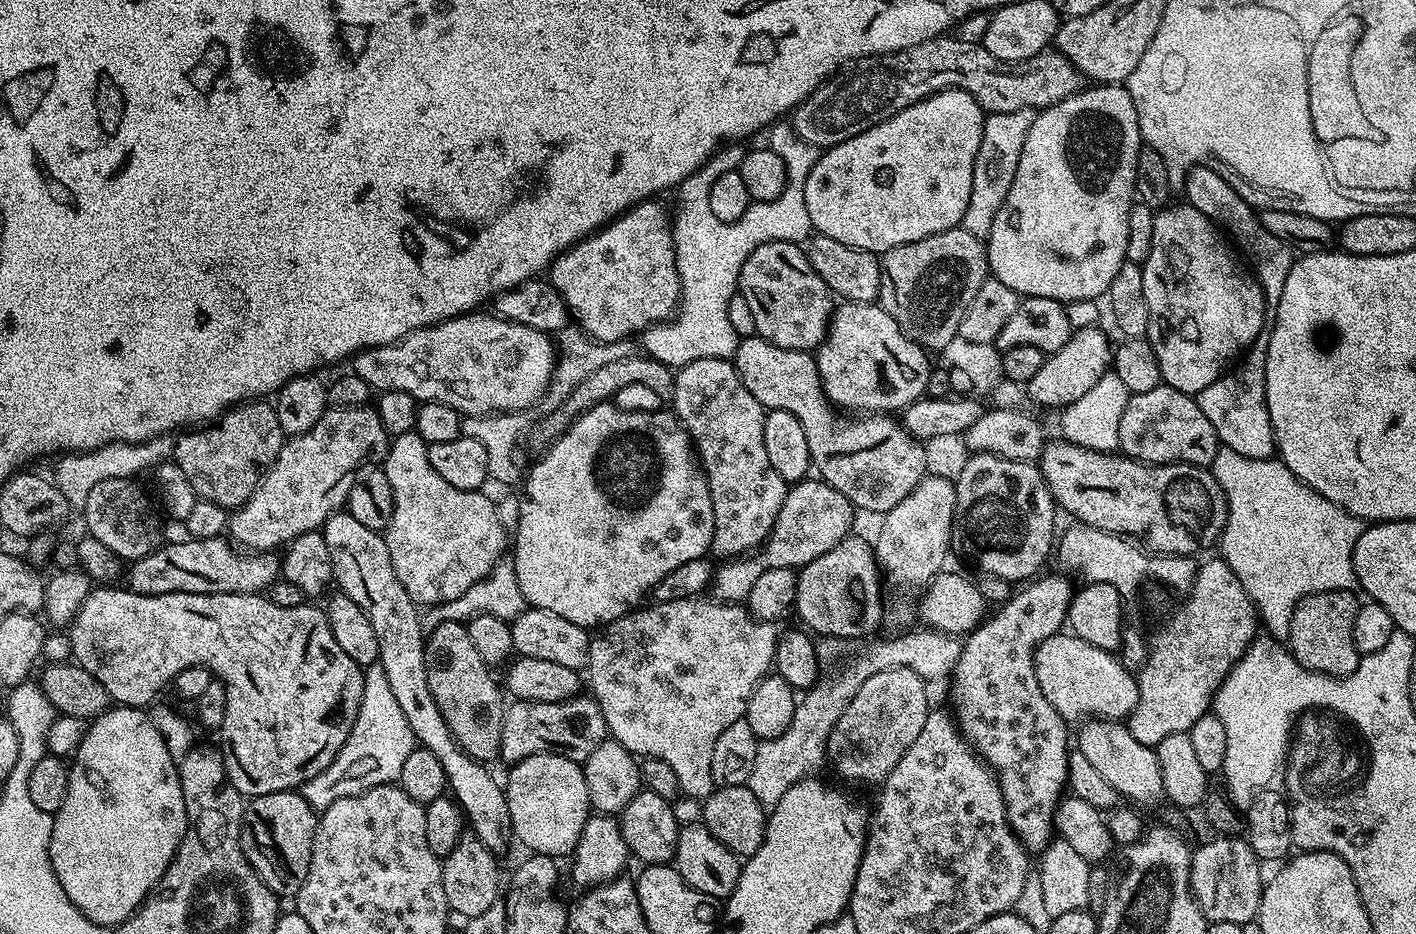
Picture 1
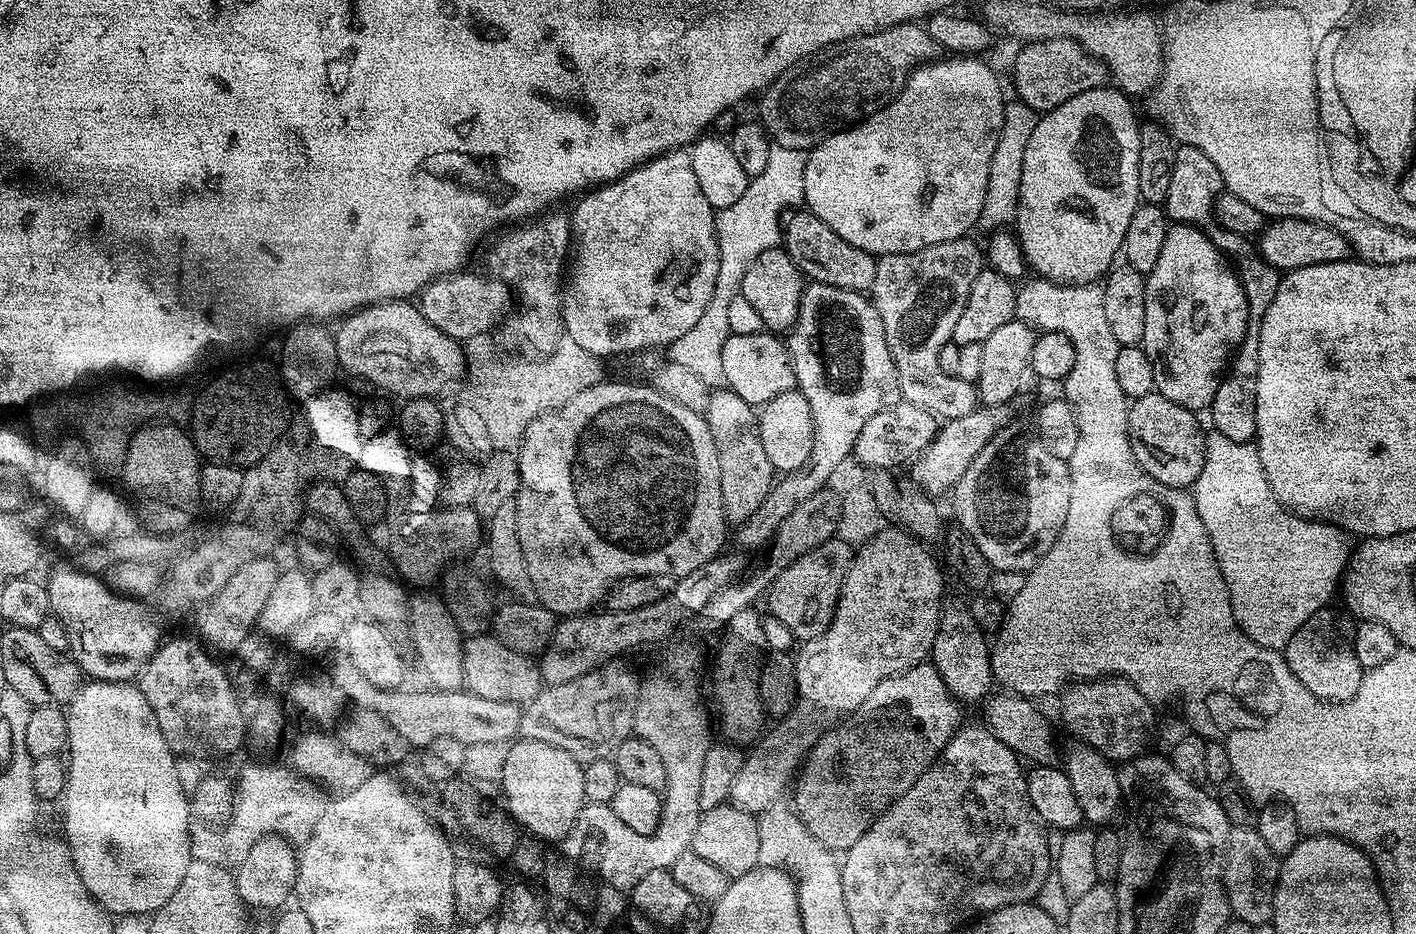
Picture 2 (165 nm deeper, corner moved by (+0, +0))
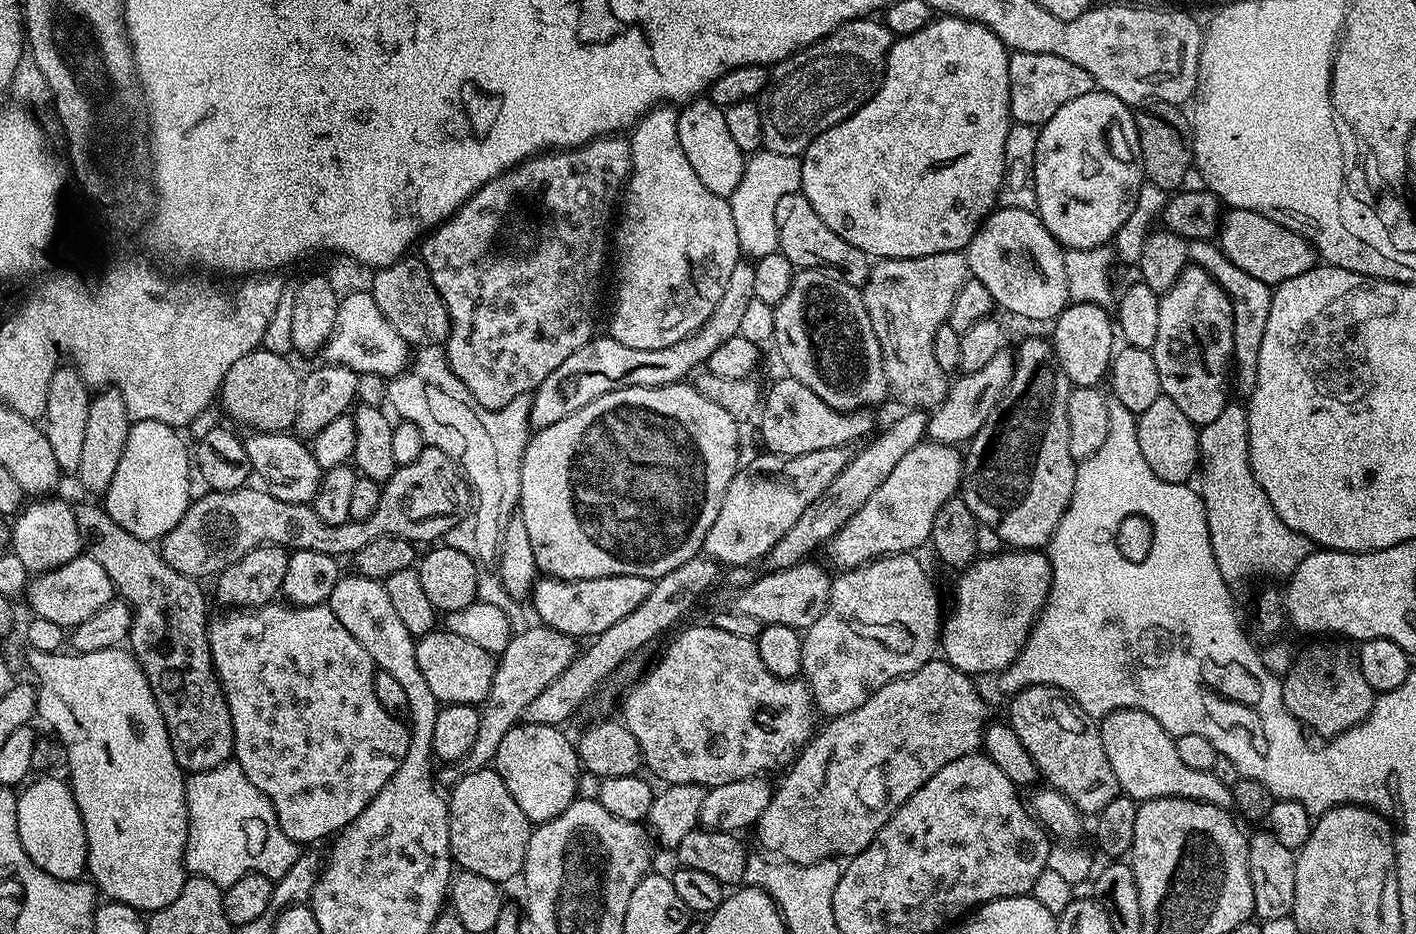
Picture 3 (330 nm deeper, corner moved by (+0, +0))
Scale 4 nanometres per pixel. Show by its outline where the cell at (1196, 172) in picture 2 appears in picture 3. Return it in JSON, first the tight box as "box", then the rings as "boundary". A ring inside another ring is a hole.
{"box":[1188,240,1273,397],"boundary":[[[1189,240],[1188,259],[1195,267],[1206,270],[1222,286],[1232,307],[1232,364],[1234,365],[1234,388],[1251,397],[1258,382],[1258,350],[1262,350],[1262,334],[1266,334],[1266,318],[1270,318],[1270,302],[1273,285],[1250,278],[1246,270],[1234,266],[1230,258],[1221,250],[1219,243],[1212,240]]]}

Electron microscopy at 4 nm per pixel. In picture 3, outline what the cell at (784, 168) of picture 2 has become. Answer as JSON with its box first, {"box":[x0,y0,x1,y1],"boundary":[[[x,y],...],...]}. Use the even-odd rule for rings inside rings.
{"box":[730,150,802,261],"boundary":[[[767,150],[753,152],[747,157],[742,182],[730,197],[734,214],[734,230],[738,230],[738,246],[745,257],[753,261],[774,254],[780,246],[780,225],[776,219],[778,202],[786,194],[800,191],[802,166],[800,156],[774,154]]]}

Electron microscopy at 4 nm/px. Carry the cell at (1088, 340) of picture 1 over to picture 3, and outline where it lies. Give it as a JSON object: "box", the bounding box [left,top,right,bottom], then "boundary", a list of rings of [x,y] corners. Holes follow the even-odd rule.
{"box":[826,442,964,570],"boundary":[[[935,442],[916,444],[914,450],[910,450],[910,454],[906,454],[902,462],[898,462],[898,466],[890,470],[886,482],[882,482],[882,486],[878,486],[878,490],[874,490],[874,494],[866,498],[866,506],[862,506],[862,510],[858,510],[858,514],[854,514],[854,518],[850,518],[850,522],[846,522],[846,526],[842,526],[842,530],[838,530],[838,534],[834,534],[834,538],[828,541],[826,551],[832,559],[831,567],[836,567],[836,570],[857,568],[859,564],[867,564],[877,556],[894,556],[897,552],[911,553],[916,550],[912,548],[919,544],[927,545],[932,535],[934,514],[938,514],[942,502],[961,491],[963,479],[964,456],[959,447]]]}

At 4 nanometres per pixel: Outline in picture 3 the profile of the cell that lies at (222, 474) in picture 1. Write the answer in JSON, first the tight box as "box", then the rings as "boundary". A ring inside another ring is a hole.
{"box":[218,350,302,432],"boundary":[[[253,350],[230,366],[221,382],[218,404],[224,407],[224,412],[233,420],[233,425],[245,424],[245,429],[253,432],[288,432],[295,425],[302,376],[301,373],[296,373],[296,368],[290,360],[287,355]]]}

